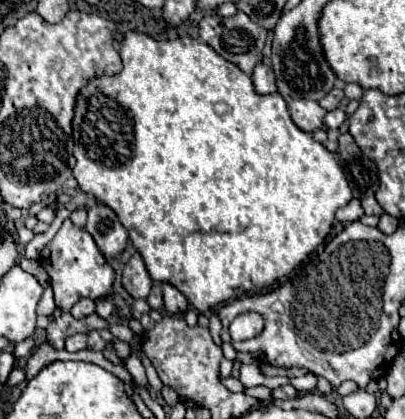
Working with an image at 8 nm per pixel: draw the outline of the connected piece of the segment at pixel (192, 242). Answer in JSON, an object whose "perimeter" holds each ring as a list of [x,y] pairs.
{"perimeter":[[[131,30],[119,44],[119,56],[123,60],[123,70],[119,74],[91,78],[91,82],[87,82],[87,86],[83,86],[83,90],[79,90],[77,94],[73,116],[73,156],[77,164],[73,168],[73,176],[79,184],[79,190],[95,198],[99,204],[109,206],[117,214],[119,222],[129,232],[133,246],[143,256],[151,278],[157,282],[173,284],[199,312],[207,312],[217,304],[233,300],[235,296],[243,296],[251,290],[257,292],[291,274],[293,268],[301,264],[327,238],[335,222],[335,210],[345,206],[353,198],[343,168],[339,166],[335,156],[319,142],[315,142],[311,134],[299,130],[291,122],[287,104],[277,92],[269,96],[257,94],[253,90],[251,78],[243,74],[235,64],[219,56],[205,42],[199,42],[191,36],[179,36],[175,40],[155,40],[149,34]]]}

